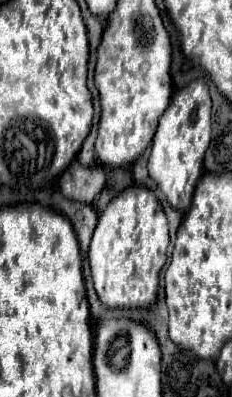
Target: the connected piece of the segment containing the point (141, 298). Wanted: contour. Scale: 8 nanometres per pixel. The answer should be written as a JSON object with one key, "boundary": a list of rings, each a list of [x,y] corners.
{"boundary":[[[133,185],[113,197],[99,217],[89,247],[89,265],[99,301],[107,309],[139,309],[155,305],[159,293],[159,273],[167,261],[167,247],[167,217],[161,203],[149,189]]]}

